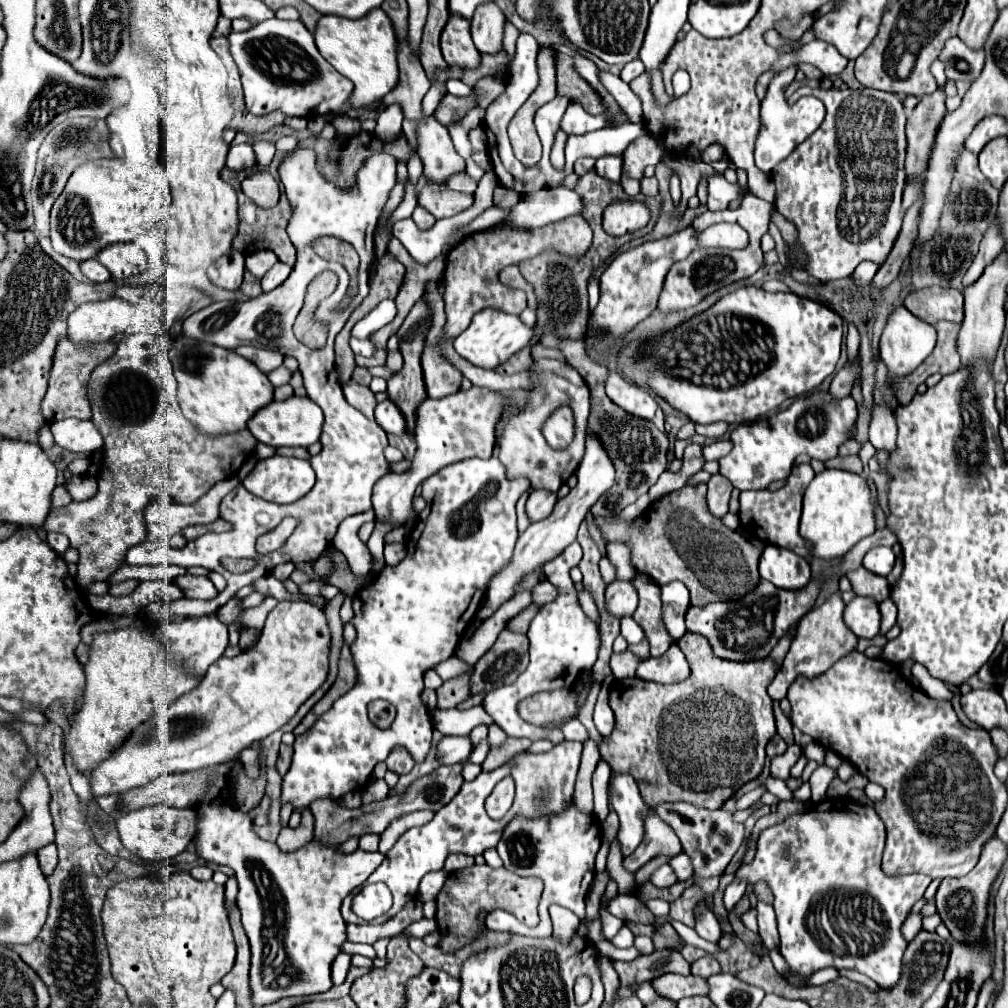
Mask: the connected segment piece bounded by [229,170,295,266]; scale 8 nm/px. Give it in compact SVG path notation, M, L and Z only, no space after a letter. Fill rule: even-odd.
M253 170L231 172L231 178L229 178L231 186L233 186L233 188L237 190L237 194L239 194L239 220L241 220L241 222L239 222L239 232L237 232L235 240L233 240L233 248L239 250L239 252L245 252L245 254L253 254L253 252L257 252L257 250L271 250L271 252L275 252L275 254L279 256L281 262L293 266L293 264L295 264L295 248L293 248L289 236L287 236L287 230L285 230L287 224L289 224L289 220L291 220L291 216L293 216L293 206L291 206L289 198L287 198L283 192L281 192L281 198L279 198L277 206L273 206L273 208L259 208L259 206L255 206L255 204L253 204L247 196L243 196L243 192L241 192L241 180L243 180L245 176L249 176L249 172L253 172Z

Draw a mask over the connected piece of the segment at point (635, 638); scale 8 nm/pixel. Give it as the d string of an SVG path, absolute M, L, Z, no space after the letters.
M623 616L623 620L621 620L621 636L629 644L635 644L635 642L641 642L643 640L645 632L643 632L643 628L631 616Z

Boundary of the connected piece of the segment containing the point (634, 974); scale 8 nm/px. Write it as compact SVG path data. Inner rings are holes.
M655 950L649 955L642 955L633 960L633 962L613 962L621 986L617 990L619 998L629 998L629 988L635 982L643 982L643 980L655 980L667 972L675 972L675 974L691 974L691 966L689 962L681 956L681 952L677 950Z

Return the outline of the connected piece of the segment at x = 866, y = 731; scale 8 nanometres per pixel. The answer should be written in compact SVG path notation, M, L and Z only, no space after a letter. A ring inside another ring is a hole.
M851 652L851 656L845 656L843 660L839 660L839 664L833 664L827 672L815 676L815 678L805 678L805 676L797 676L797 680L791 684L789 688L789 694L787 694L789 702L791 702L791 722L793 726L797 726L801 732L809 734L815 742L819 742L825 750L831 750L831 752L837 752L841 758L845 760L851 760L855 764L855 768L867 776L871 782L877 782L881 784L887 794L883 800L875 802L875 810L877 814L881 816L881 820L885 822L887 826L887 844L885 844L885 852L883 852L883 872L885 874L895 874L895 876L901 876L901 874L925 874L933 880L943 880L943 878L949 878L949 876L965 876L967 872L973 870L973 866L977 864L979 856L981 856L981 848L987 844L987 840L991 840L995 836L995 828L1005 812L1005 806L1007 806L1007 790L1005 790L1005 784L999 782L993 774L993 766L997 762L997 752L995 752L995 746L991 744L991 738L989 738L989 732L983 732L983 728L967 728L959 722L953 706L949 700L935 700L931 696L927 696L921 688L915 688L911 686L901 670L897 668L897 664L891 664L883 658L867 658L865 654L861 652Z

